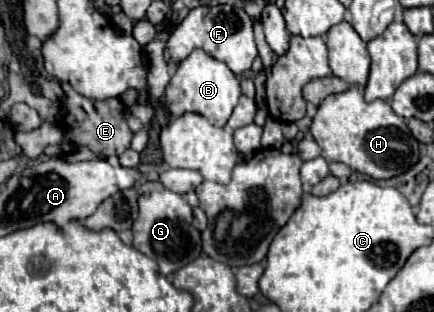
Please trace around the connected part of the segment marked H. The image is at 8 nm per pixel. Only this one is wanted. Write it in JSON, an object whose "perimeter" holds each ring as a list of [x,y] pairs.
{"perimeter":[[[348,88],[342,94],[326,98],[326,102],[318,106],[310,132],[322,148],[326,162],[342,162],[374,180],[400,176],[418,162],[418,142],[410,134],[406,120],[398,118],[386,100],[366,102],[358,88]]]}

